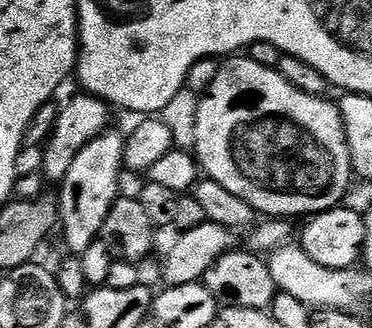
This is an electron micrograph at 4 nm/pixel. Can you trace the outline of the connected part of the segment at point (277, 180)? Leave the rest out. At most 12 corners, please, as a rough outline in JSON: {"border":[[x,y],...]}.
{"border":[[245,54],[197,108],[195,159],[265,218],[338,207],[341,110]]}

